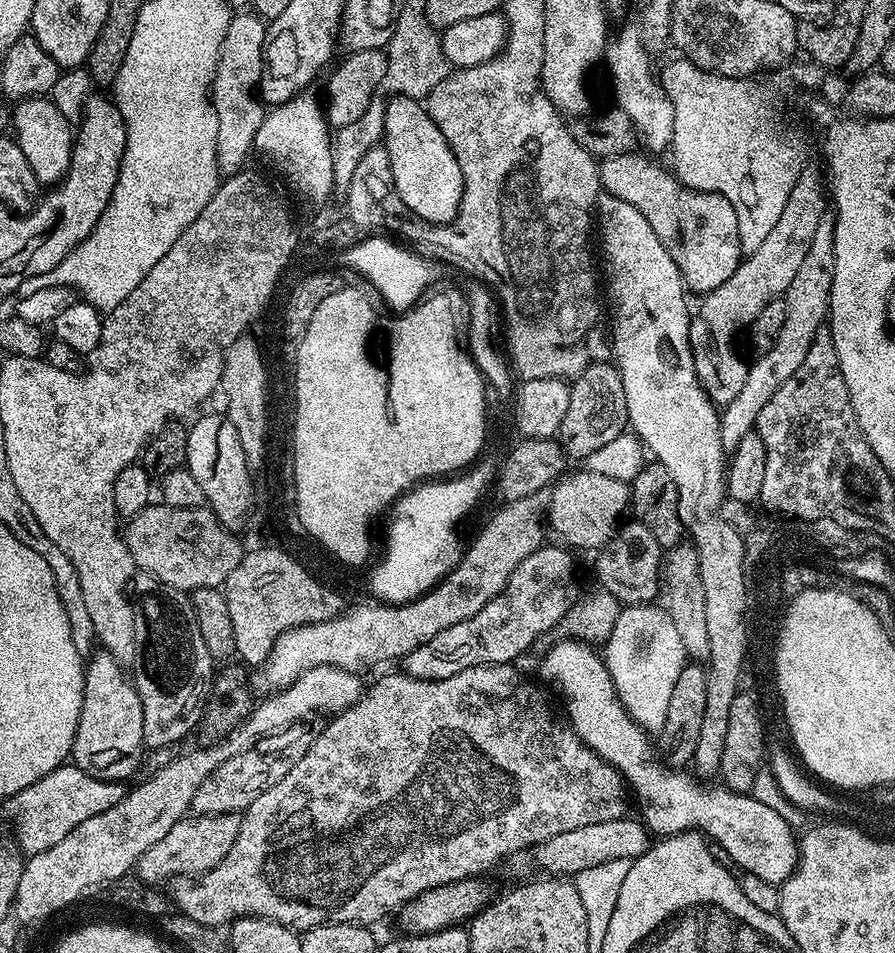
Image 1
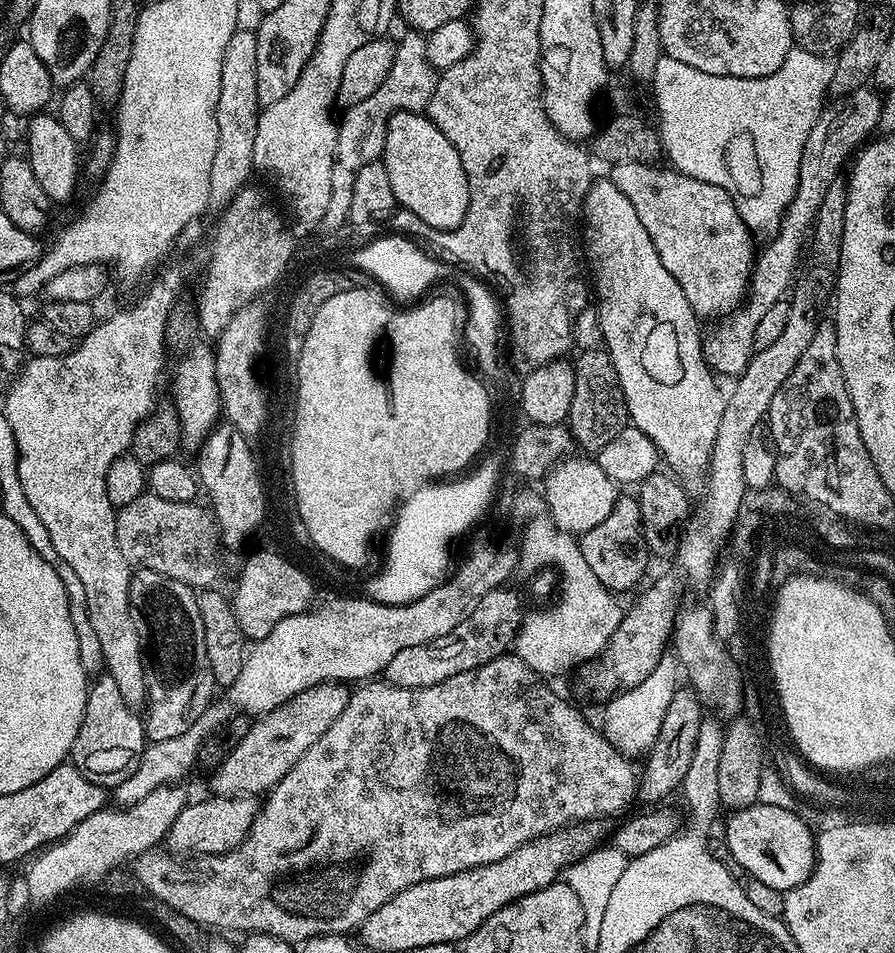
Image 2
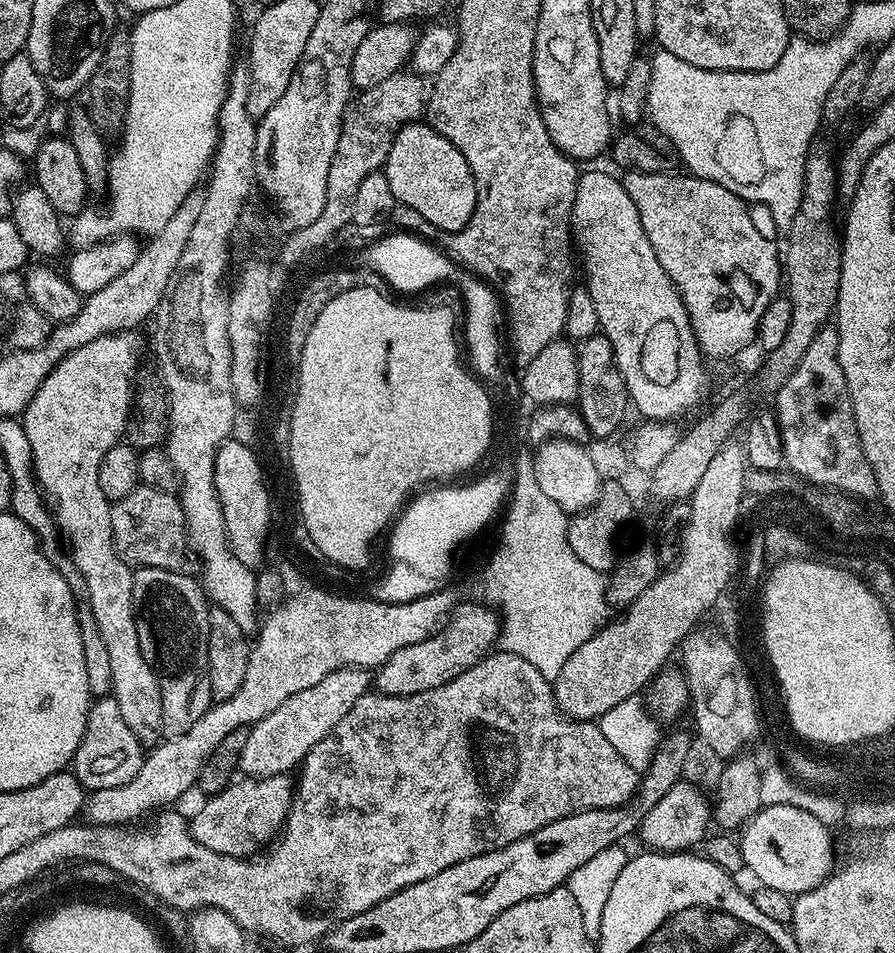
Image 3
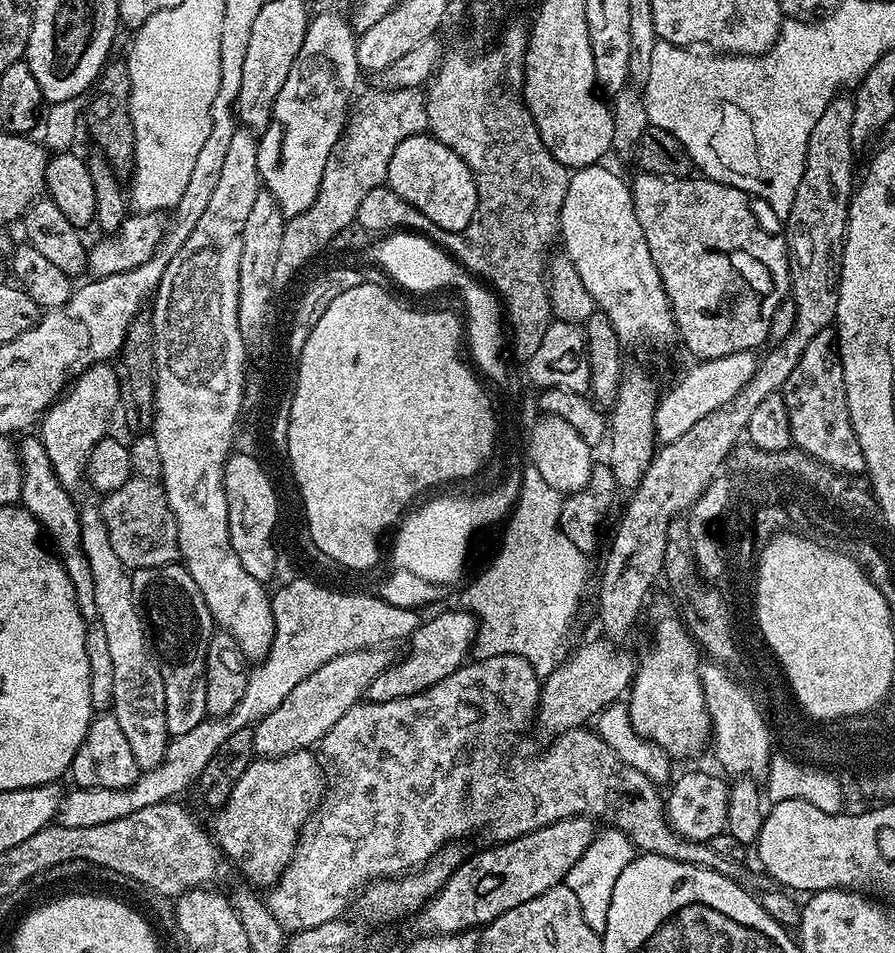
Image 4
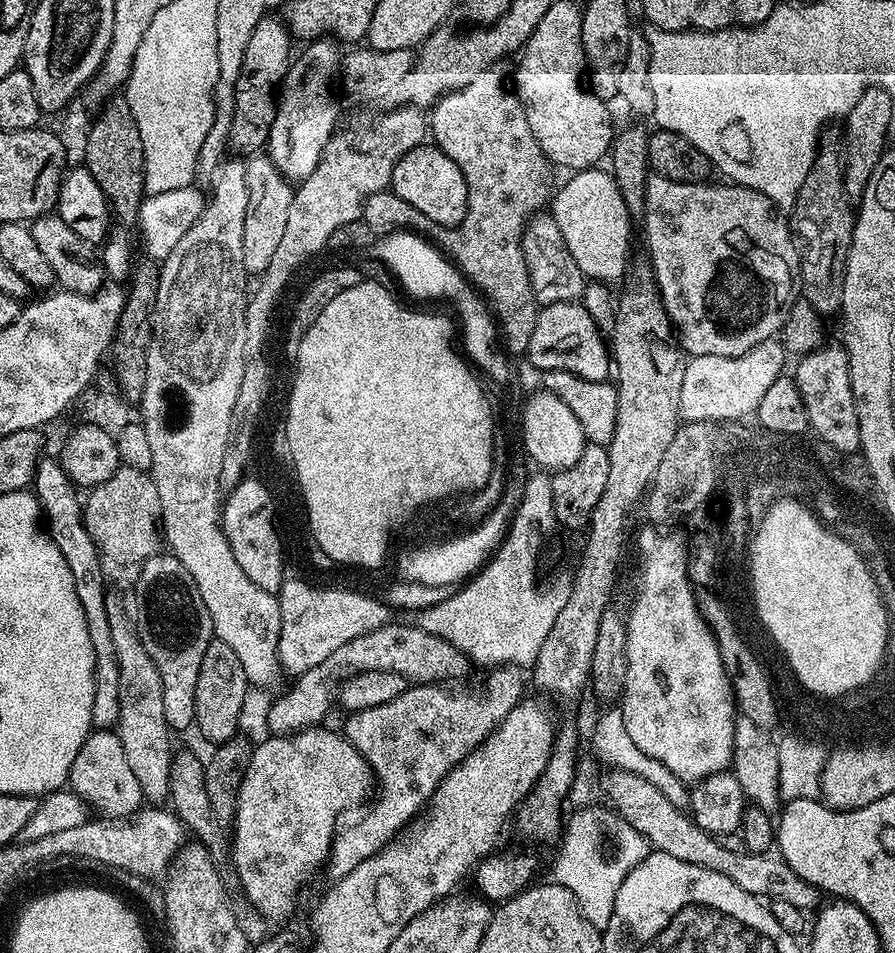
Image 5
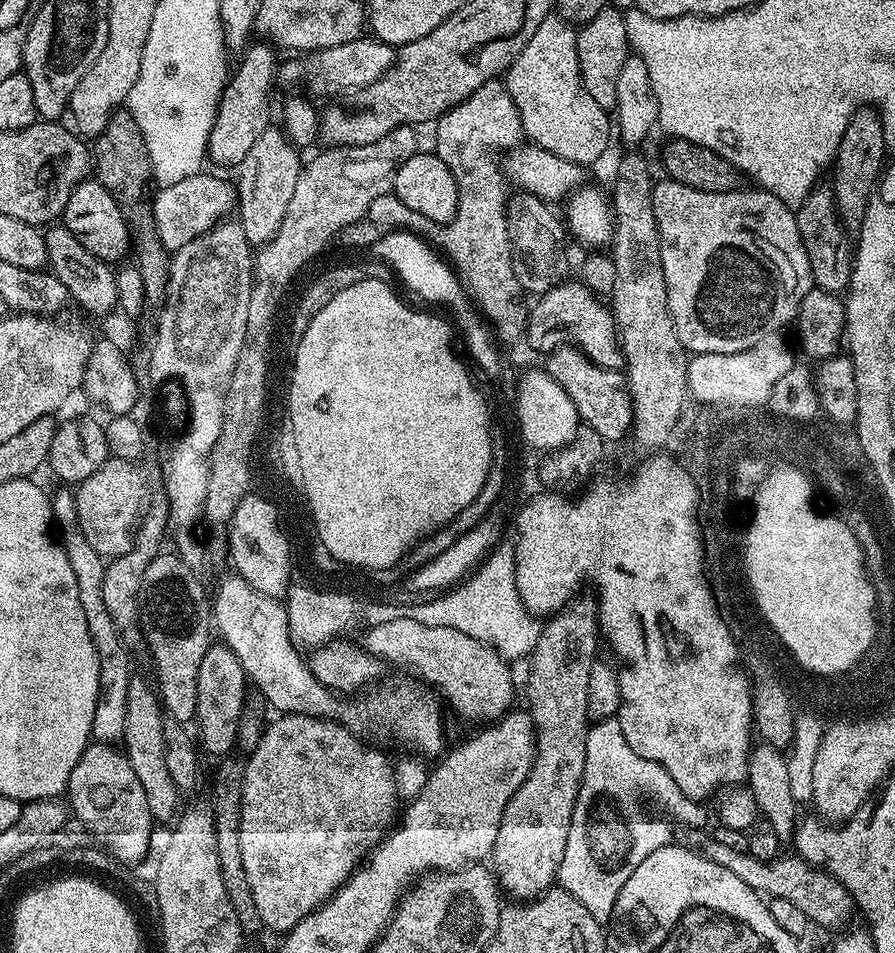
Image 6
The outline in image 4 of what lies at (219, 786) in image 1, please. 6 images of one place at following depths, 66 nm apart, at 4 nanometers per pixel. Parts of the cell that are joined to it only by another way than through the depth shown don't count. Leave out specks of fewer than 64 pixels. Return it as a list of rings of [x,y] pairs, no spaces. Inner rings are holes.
[[[383,647],[363,648],[346,654],[338,654],[338,658],[330,658],[326,666],[318,666],[310,678],[302,678],[290,694],[270,714],[266,714],[255,725],[252,737],[256,747],[256,756],[267,758],[269,756],[285,756],[291,752],[303,752],[319,745],[324,735],[350,710],[350,706],[361,703],[362,697],[367,693],[370,682],[378,678],[383,668],[387,668],[390,657]]]

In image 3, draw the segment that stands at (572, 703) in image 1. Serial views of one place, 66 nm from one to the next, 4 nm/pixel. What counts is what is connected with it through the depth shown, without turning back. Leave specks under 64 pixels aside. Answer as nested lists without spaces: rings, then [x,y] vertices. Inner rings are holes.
[[[764,804],[758,814],[744,825],[739,833],[742,857],[745,869],[757,876],[759,883],[770,890],[782,890],[789,894],[799,894],[814,890],[837,867],[838,855],[832,849],[833,829],[828,828],[814,814],[806,814],[806,810],[798,810],[798,806],[778,806]]]

